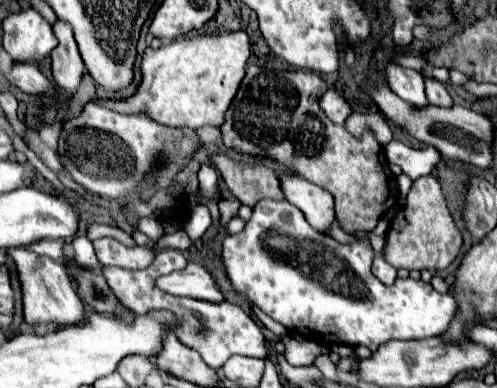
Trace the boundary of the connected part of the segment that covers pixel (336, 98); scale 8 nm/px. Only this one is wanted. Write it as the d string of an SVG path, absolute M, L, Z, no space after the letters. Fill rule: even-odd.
M326 90L322 96L320 96L320 108L322 112L334 122L334 124L344 124L344 120L350 116L352 108L350 104L334 90Z

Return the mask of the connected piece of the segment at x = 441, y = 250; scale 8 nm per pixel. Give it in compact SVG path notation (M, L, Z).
M434 176L418 178L418 182L414 182L408 192L408 204L402 210L400 220L392 220L392 226L386 232L384 258L394 268L444 270L454 262L454 258L460 252L460 246L462 236L446 208L446 200L440 190L438 178Z

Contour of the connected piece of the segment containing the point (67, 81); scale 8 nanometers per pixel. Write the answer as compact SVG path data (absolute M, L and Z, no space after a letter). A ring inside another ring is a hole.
M56 20L52 24L52 30L58 38L58 46L52 50L52 80L58 90L74 94L82 80L84 62L72 36L72 28L66 22Z

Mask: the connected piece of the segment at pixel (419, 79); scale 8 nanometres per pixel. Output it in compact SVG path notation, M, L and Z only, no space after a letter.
M390 62L386 76L388 76L388 86L392 88L392 92L398 94L402 100L406 100L410 106L424 108L430 104L424 94L424 76L420 72L402 68Z

